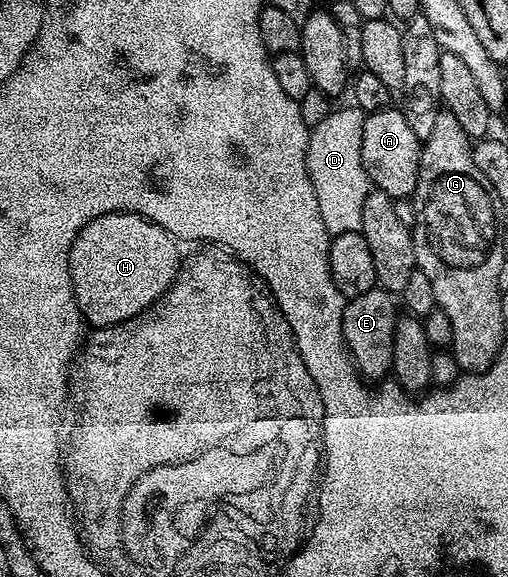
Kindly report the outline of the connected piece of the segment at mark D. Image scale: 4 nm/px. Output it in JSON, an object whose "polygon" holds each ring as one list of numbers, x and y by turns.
{"polygon":[[323,90,304,92,299,101,300,116,311,127,306,149,306,171,316,192,316,204,320,204,320,220,330,235,359,232,364,200,368,198,372,183,362,163,364,120,367,114,359,106,347,104,330,114,330,102]]}

